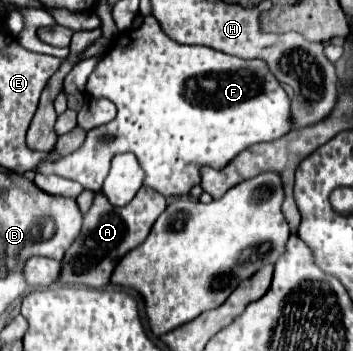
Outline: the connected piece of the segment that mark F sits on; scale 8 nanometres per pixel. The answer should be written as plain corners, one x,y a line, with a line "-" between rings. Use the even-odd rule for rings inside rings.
145,16
141,28
127,30
117,36
109,54
103,56
103,62
97,64
95,72
87,80
85,90
89,96
109,98
115,102
115,120
89,130
85,142
75,152
55,162
39,162
35,166
35,172
69,178
87,190
99,192
111,170
111,158
121,152
131,152
145,172
145,188
153,188
165,198
189,194
191,186
199,182
201,166
223,170
249,146
277,140
293,130
295,120
291,114
291,98
265,64
267,62
263,60
243,60
207,46
179,44
163,34
161,24
155,16

